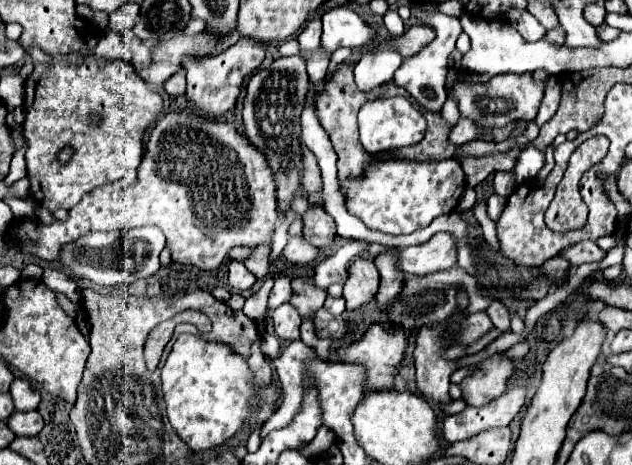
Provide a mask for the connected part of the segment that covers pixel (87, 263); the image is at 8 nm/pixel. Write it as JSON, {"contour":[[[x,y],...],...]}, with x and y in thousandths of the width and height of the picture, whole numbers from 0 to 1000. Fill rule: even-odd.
{"contour":[[[229,484],[204,497],[176,501],[141,501],[122,523],[109,523],[97,540],[97,570],[116,583],[116,596],[141,600],[160,617],[201,613],[226,596],[239,596],[252,583],[252,544],[261,531],[261,505],[252,488]],[[201,553],[201,566],[198,566]]]}

